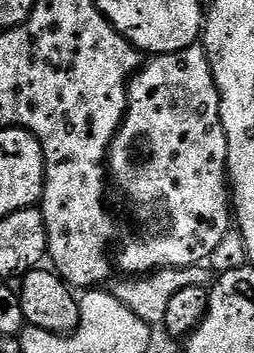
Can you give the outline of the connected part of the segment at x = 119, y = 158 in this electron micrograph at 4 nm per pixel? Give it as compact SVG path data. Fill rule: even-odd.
M194 44L182 51L171 52L170 54L159 54L150 57L142 65L141 69L129 79L129 107L125 113L121 127L117 130L117 135L113 138L113 143L109 145L109 160L107 163L107 174L115 185L121 189L121 194L129 202L134 202L141 210L146 210L149 214L154 214L157 218L169 222L166 230L161 230L158 234L145 234L141 239L133 238L121 251L116 251L115 266L120 273L125 276L148 276L155 270L166 270L168 266L196 266L204 263L215 252L215 247L223 241L223 236L231 228L231 186L227 181L227 171L229 169L229 153L227 152L227 132L223 128L221 119L221 97L215 84L215 76L211 72L209 57L204 45Z

